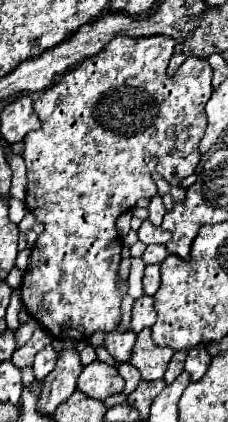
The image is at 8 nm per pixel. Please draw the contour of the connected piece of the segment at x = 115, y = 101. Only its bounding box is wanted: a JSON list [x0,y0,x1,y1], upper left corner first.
[22,35,212,341]

